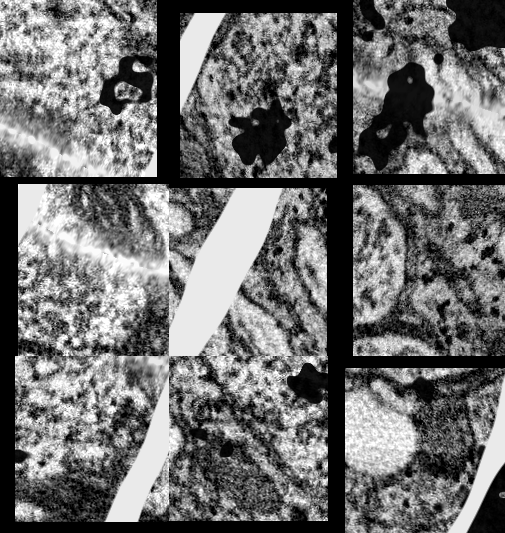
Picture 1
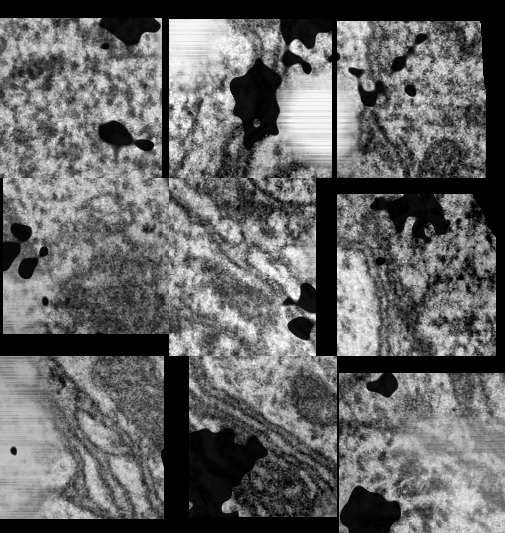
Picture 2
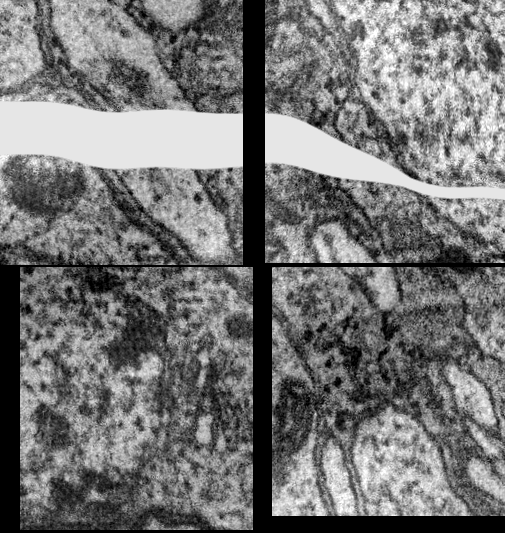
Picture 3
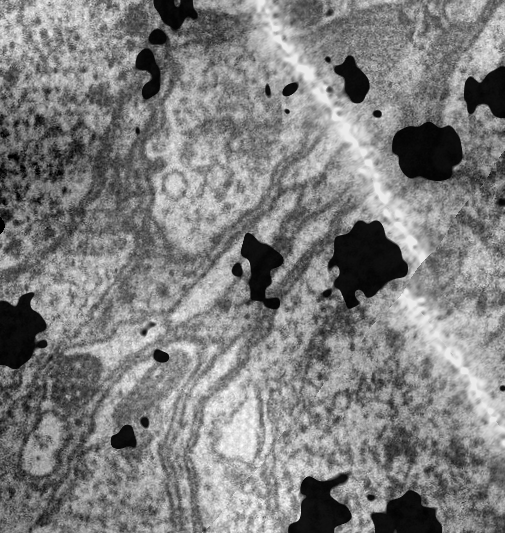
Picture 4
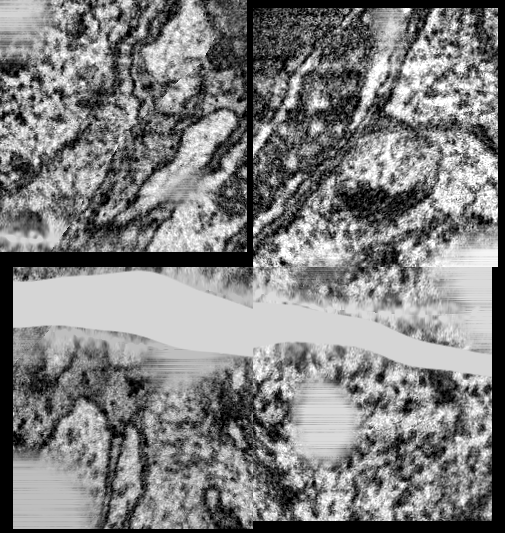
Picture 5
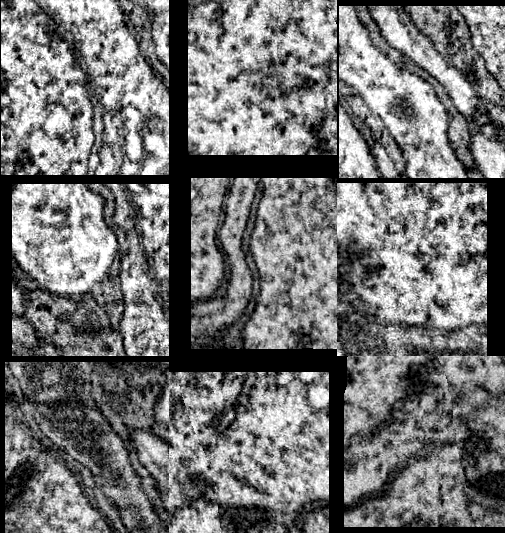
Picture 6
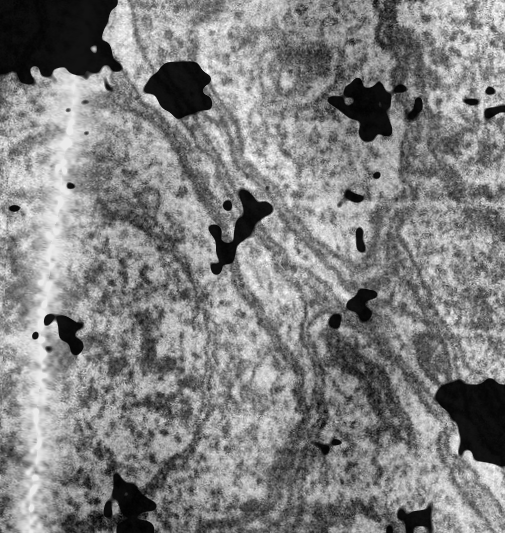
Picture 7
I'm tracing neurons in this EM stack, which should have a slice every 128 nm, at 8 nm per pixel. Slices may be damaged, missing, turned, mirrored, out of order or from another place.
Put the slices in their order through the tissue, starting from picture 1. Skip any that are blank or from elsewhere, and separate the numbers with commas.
1, 3, 5, 6, 4, 7, 2

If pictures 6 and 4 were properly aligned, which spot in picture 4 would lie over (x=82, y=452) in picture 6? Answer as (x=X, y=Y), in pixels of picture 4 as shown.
(x=350, y=190)

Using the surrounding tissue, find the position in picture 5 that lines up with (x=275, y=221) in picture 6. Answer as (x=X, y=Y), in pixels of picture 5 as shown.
(x=93, y=474)

